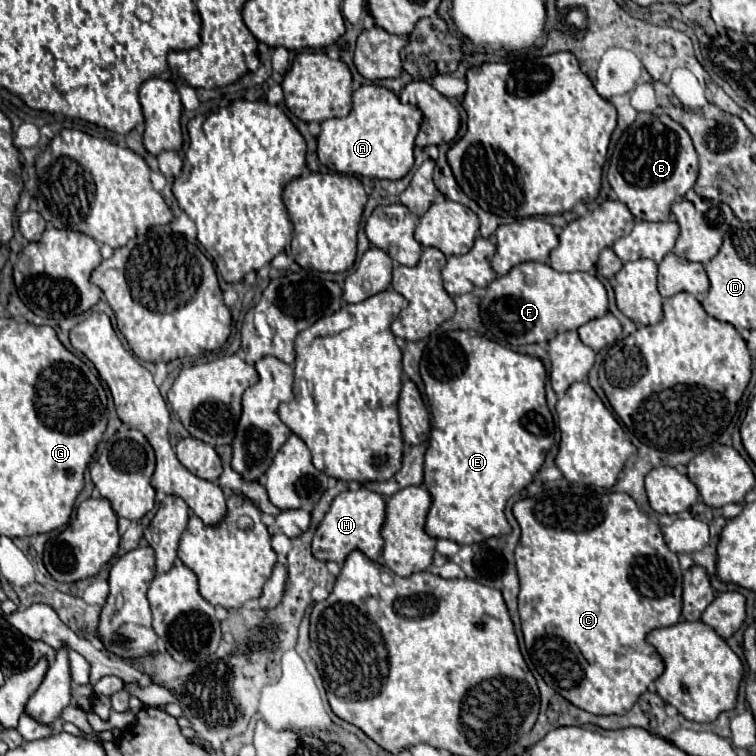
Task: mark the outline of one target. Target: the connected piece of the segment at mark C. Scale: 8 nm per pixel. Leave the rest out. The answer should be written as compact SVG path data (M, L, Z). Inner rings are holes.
M572 484L564 490L554 488L542 494L536 494L532 498L518 500L514 504L514 516L522 528L522 538L516 546L516 568L519 578L520 591L518 594L518 610L522 618L522 634L524 644L530 654L530 660L538 674L544 678L544 682L554 688L560 696L564 696L574 706L590 712L590 714L626 714L634 702L648 690L648 686L664 672L664 662L654 646L646 642L646 634L654 628L672 626L680 620L682 610L682 570L678 564L678 556L668 550L662 530L658 524L654 524L646 514L642 514L636 506L636 502L624 494L624 492L612 492L612 494L598 494L592 488L584 484Z

